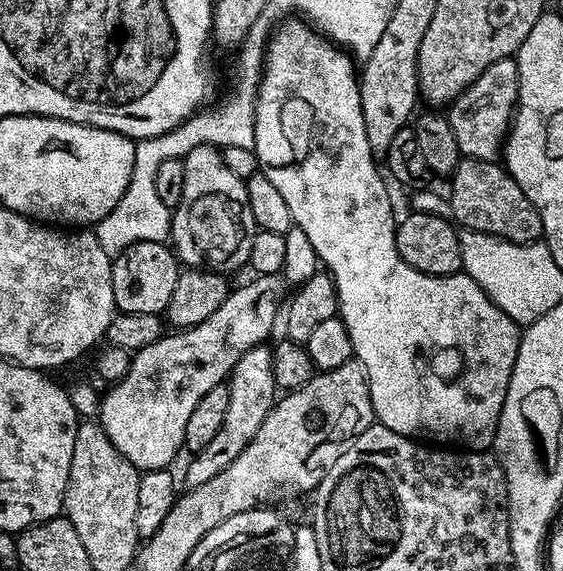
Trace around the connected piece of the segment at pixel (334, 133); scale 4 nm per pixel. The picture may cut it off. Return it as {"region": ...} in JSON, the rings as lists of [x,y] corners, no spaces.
{"region":[[[289,16],[289,17],[286,17],[286,18],[285,18],[285,19],[284,19],[284,21],[282,21],[282,22],[281,22],[281,23],[280,23],[280,25],[278,25],[278,26],[277,26],[277,27],[276,27],[276,29],[274,29],[274,31],[273,31],[273,33],[272,33],[272,37],[271,37],[271,39],[269,39],[269,42],[268,42],[268,46],[267,46],[267,48],[266,48],[266,50],[265,50],[265,61],[264,61],[264,70],[263,70],[263,72],[262,72],[262,74],[261,74],[261,76],[260,76],[260,77],[259,77],[259,81],[258,81],[258,84],[257,84],[257,101],[256,101],[256,102],[254,102],[254,103],[253,103],[253,123],[254,123],[254,124],[255,124],[255,144],[254,144],[254,145],[253,145],[253,148],[252,148],[252,149],[253,149],[253,151],[254,151],[254,152],[255,152],[255,153],[256,153],[256,154],[257,154],[257,165],[258,165],[258,167],[259,167],[259,172],[260,172],[260,173],[261,173],[261,174],[262,174],[262,175],[263,175],[263,176],[267,176],[267,180],[271,180],[271,184],[275,184],[275,188],[276,188],[276,189],[277,189],[277,190],[278,190],[278,192],[279,192],[279,193],[281,193],[281,194],[282,194],[282,195],[283,195],[283,200],[287,200],[287,208],[291,208],[291,216],[292,216],[292,217],[293,217],[293,224],[294,224],[294,226],[298,226],[298,227],[299,227],[299,229],[302,229],[302,230],[303,230],[303,233],[304,233],[304,235],[306,235],[306,236],[307,236],[307,239],[309,239],[309,240],[310,240],[310,242],[311,242],[311,247],[313,247],[313,249],[314,249],[314,250],[315,250],[315,252],[316,252],[316,253],[317,253],[317,256],[318,256],[318,259],[319,259],[319,262],[320,262],[320,265],[321,265],[321,266],[322,266],[322,267],[324,267],[324,269],[325,269],[325,270],[326,270],[326,271],[327,271],[327,272],[328,272],[328,273],[329,273],[329,274],[330,274],[330,275],[331,275],[331,277],[332,277],[332,278],[333,278],[333,283],[334,283],[334,284],[335,284],[335,288],[336,288],[336,289],[337,289],[337,309],[338,309],[338,311],[339,311],[339,316],[340,316],[340,318],[342,318],[342,319],[343,319],[343,320],[344,320],[344,321],[345,321],[345,327],[346,327],[346,328],[347,328],[347,332],[348,332],[348,333],[349,333],[349,335],[350,335],[350,336],[351,336],[351,344],[352,344],[352,345],[353,345],[353,352],[354,352],[354,355],[355,355],[355,358],[356,358],[356,361],[358,361],[358,362],[361,362],[361,363],[362,363],[362,364],[363,364],[363,368],[364,368],[364,369],[365,369],[365,371],[366,371],[366,372],[367,372],[367,380],[368,380],[368,381],[369,381],[369,391],[370,391],[370,392],[371,392],[371,404],[372,404],[372,405],[373,405],[373,413],[374,413],[374,415],[375,415],[375,418],[376,418],[376,421],[377,421],[377,422],[378,422],[378,423],[380,423],[380,425],[383,425],[383,426],[386,426],[386,427],[387,427],[387,428],[391,428],[391,432],[399,432],[399,433],[400,433],[400,434],[401,434],[401,435],[402,435],[402,436],[404,436],[404,438],[411,438],[411,439],[414,439],[414,440],[428,440],[428,441],[429,441],[429,442],[430,442],[430,443],[433,443],[433,444],[448,444],[448,445],[449,445],[449,446],[450,446],[450,447],[453,447],[453,448],[464,448],[464,449],[466,449],[466,450],[479,450],[479,451],[482,451],[482,452],[485,452],[485,451],[488,451],[488,450],[489,450],[489,449],[490,449],[490,447],[492,447],[492,446],[493,446],[493,445],[494,445],[494,443],[496,443],[496,441],[497,441],[497,425],[498,425],[498,424],[499,424],[499,416],[500,416],[500,415],[501,415],[501,409],[502,409],[502,408],[503,408],[503,404],[504,404],[504,403],[505,403],[505,397],[506,397],[506,396],[507,396],[507,388],[508,388],[508,387],[509,387],[509,385],[510,385],[510,384],[511,384],[511,372],[512,372],[512,371],[513,371],[513,369],[514,369],[514,368],[515,368],[515,360],[516,360],[516,359],[517,359],[517,353],[518,353],[518,352],[519,352],[519,344],[520,344],[520,343],[521,343],[521,335],[522,335],[522,333],[523,333],[523,330],[522,330],[522,327],[521,327],[521,326],[520,326],[520,325],[518,325],[518,323],[515,323],[515,322],[513,322],[513,321],[512,321],[512,320],[511,320],[511,316],[507,316],[507,312],[503,312],[503,308],[499,308],[499,307],[498,307],[498,306],[497,306],[497,305],[495,305],[495,303],[494,303],[494,302],[493,302],[493,301],[492,301],[492,300],[491,300],[491,299],[489,299],[489,297],[488,297],[488,296],[487,296],[487,292],[483,292],[483,288],[479,288],[479,284],[475,284],[475,280],[471,280],[471,279],[470,279],[470,278],[469,278],[469,276],[468,276],[468,274],[466,274],[466,273],[464,273],[464,272],[458,272],[458,273],[455,273],[455,274],[449,274],[449,275],[447,275],[447,277],[446,277],[446,278],[436,278],[436,277],[435,277],[435,276],[431,276],[431,275],[430,275],[430,274],[424,274],[424,273],[423,273],[423,272],[419,272],[419,271],[418,271],[418,270],[416,270],[416,269],[415,269],[415,268],[411,268],[411,264],[407,264],[407,263],[406,263],[406,262],[405,262],[405,261],[404,261],[404,260],[402,260],[402,259],[401,259],[401,257],[400,257],[400,256],[399,256],[399,252],[398,252],[398,251],[397,251],[397,239],[396,239],[396,237],[394,237],[394,235],[393,235],[393,234],[392,234],[392,233],[391,233],[391,222],[390,222],[390,226],[389,226],[389,218],[388,218],[388,214],[389,214],[389,209],[391,209],[391,208],[392,208],[392,206],[393,206],[393,202],[392,202],[392,200],[391,200],[391,199],[389,199],[389,190],[388,190],[388,188],[387,188],[387,187],[385,187],[385,182],[386,182],[386,179],[385,179],[385,178],[384,178],[384,177],[383,177],[383,174],[382,174],[382,171],[381,171],[381,170],[380,170],[380,169],[379,169],[379,166],[378,166],[378,170],[379,170],[379,171],[377,171],[377,166],[376,166],[376,164],[375,164],[375,163],[373,163],[373,161],[375,161],[375,155],[374,155],[374,153],[373,153],[373,149],[372,149],[372,148],[371,148],[371,144],[367,144],[367,124],[363,124],[363,108],[362,108],[362,107],[361,107],[361,83],[360,83],[360,81],[359,81],[359,74],[358,74],[358,71],[357,71],[357,70],[356,70],[356,69],[355,69],[355,66],[354,66],[354,70],[353,70],[353,65],[355,65],[355,62],[354,62],[354,59],[353,59],[353,58],[352,58],[352,57],[350,57],[350,55],[349,55],[349,54],[348,54],[348,53],[346,53],[346,51],[344,51],[344,50],[342,50],[342,49],[340,49],[340,48],[338,48],[338,47],[337,47],[337,46],[336,46],[336,45],[334,45],[334,43],[332,43],[332,42],[330,42],[330,41],[329,41],[329,39],[328,39],[328,38],[326,38],[326,37],[325,37],[325,35],[324,35],[324,34],[322,34],[322,33],[320,33],[320,32],[318,32],[318,31],[317,31],[317,30],[316,30],[316,29],[314,29],[314,27],[313,27],[313,26],[312,26],[312,25],[310,25],[310,23],[308,23],[308,22],[306,22],[306,21],[304,21],[304,20],[302,20],[302,19],[301,19],[301,18],[300,18],[300,17],[297,17],[297,16]]]}

